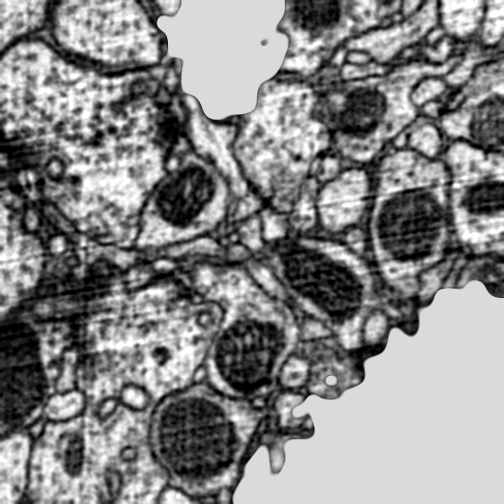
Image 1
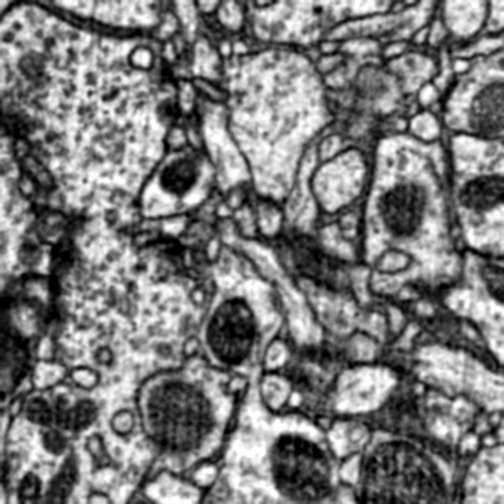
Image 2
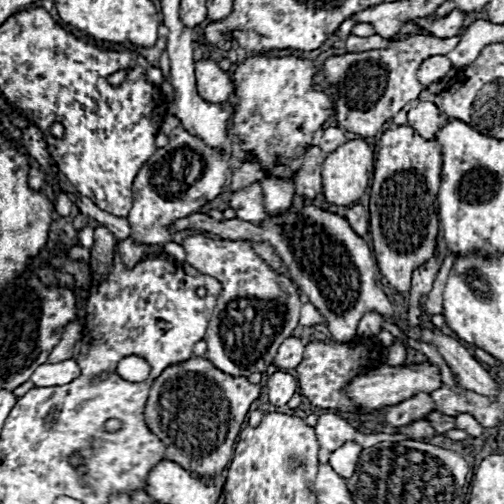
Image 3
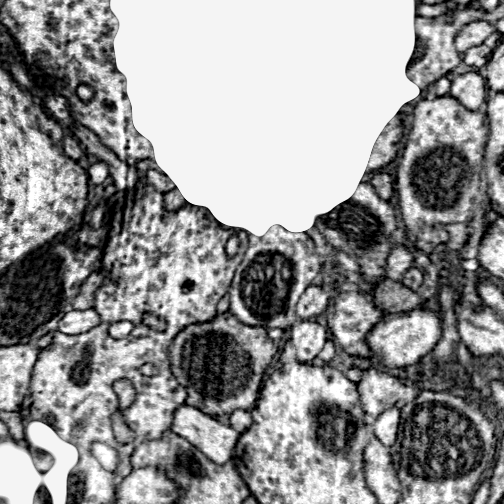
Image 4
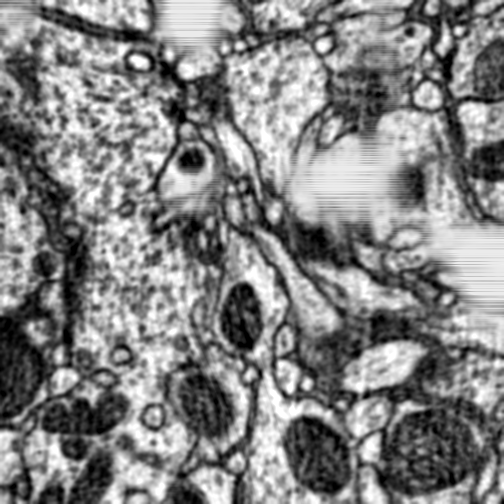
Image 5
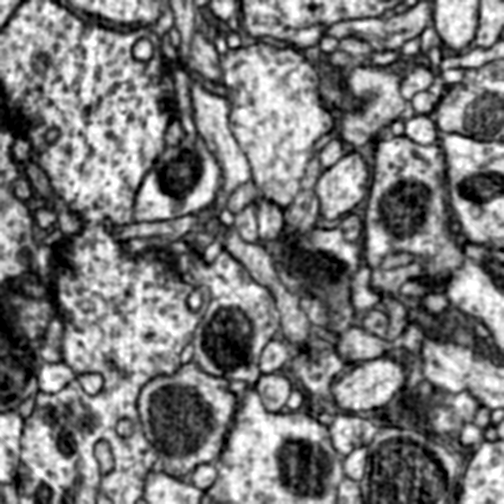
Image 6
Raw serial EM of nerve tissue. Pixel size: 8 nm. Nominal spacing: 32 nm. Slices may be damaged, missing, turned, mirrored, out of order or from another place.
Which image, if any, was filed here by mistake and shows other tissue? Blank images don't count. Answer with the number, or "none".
none

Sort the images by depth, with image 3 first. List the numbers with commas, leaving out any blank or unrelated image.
3, 1, 4, 6, 2, 5

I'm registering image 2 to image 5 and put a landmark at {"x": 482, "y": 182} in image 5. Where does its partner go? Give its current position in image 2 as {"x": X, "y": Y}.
{"x": 471, "y": 213}

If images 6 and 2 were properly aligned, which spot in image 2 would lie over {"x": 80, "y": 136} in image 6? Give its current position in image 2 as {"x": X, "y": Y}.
{"x": 80, "y": 137}

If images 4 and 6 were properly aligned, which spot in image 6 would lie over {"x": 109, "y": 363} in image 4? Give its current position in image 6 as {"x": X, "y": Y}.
{"x": 89, "y": 424}

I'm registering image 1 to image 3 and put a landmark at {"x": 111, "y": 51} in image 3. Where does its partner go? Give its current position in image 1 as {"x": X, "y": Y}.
{"x": 114, "y": 76}

